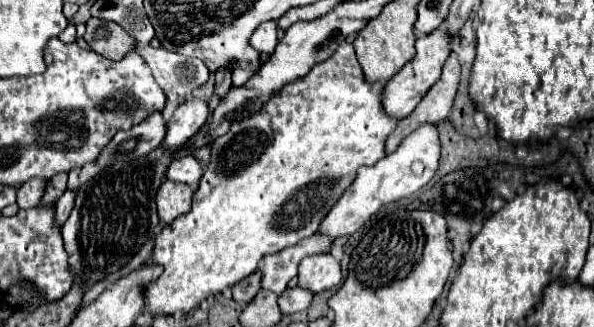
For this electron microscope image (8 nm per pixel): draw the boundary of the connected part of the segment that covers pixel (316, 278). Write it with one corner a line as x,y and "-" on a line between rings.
331,254
307,256
299,264
299,288
307,288
313,294
335,288
341,282
341,266

